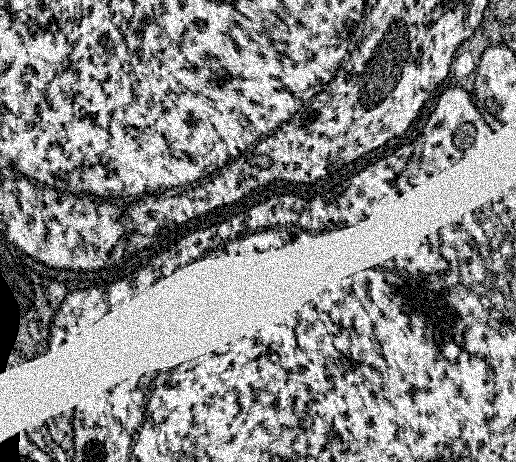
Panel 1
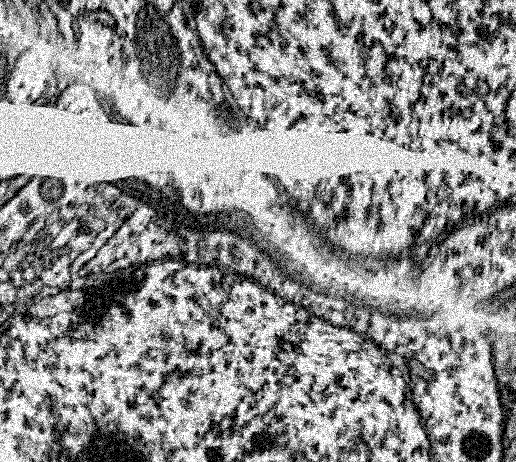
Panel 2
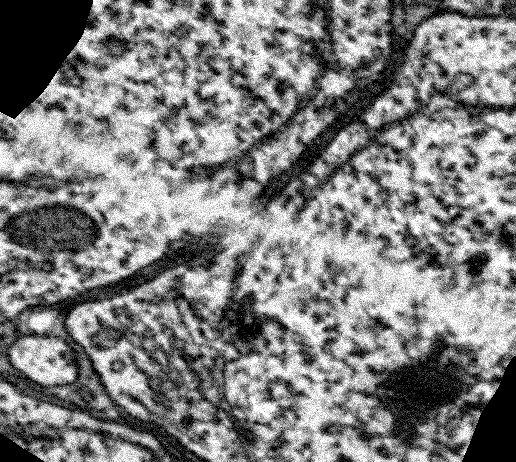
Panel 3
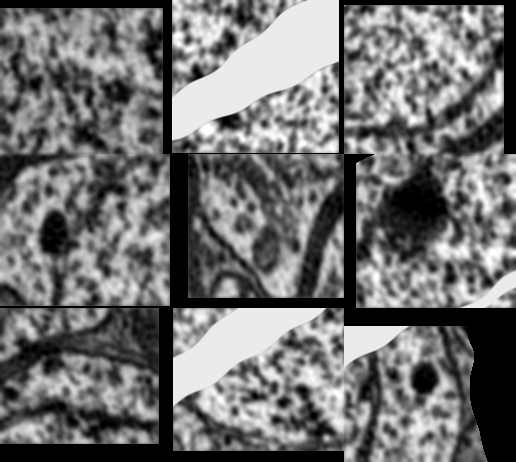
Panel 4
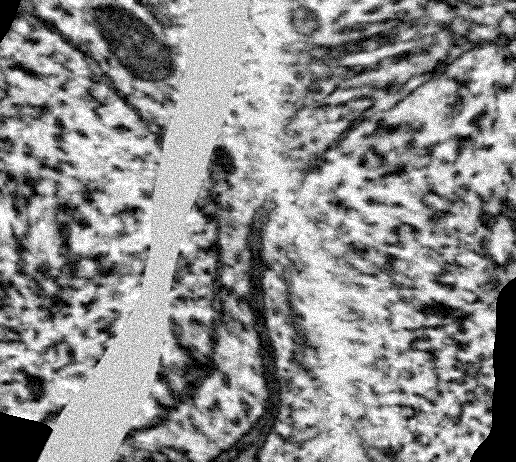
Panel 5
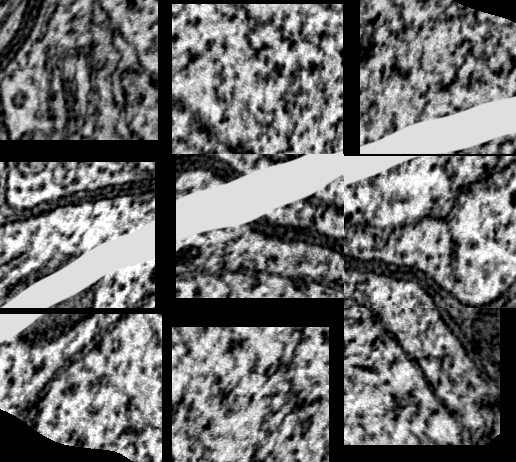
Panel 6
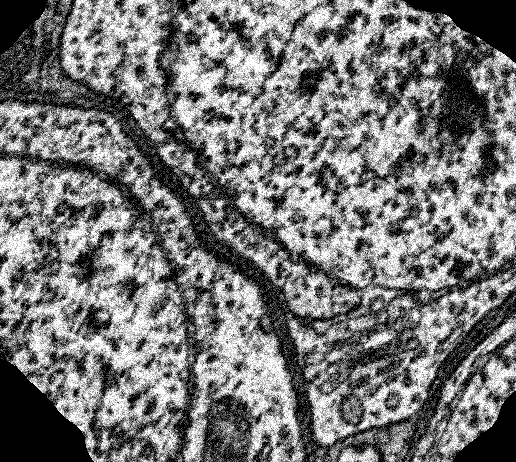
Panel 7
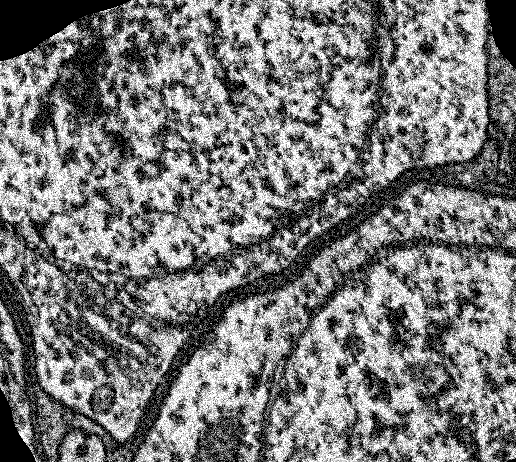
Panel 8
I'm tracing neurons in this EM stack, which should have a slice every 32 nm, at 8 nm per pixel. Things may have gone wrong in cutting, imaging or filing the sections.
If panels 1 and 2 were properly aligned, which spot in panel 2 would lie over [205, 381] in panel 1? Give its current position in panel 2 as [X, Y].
[348, 364]

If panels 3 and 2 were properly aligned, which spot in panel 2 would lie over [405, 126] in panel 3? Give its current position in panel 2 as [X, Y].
[364, 344]

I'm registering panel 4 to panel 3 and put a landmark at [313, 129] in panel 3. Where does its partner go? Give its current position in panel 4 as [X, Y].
[497, 146]

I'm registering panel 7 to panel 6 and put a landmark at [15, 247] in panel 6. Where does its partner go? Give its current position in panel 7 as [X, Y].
[280, 454]

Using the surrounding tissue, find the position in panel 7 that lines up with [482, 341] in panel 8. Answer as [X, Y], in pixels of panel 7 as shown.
[3, 250]

